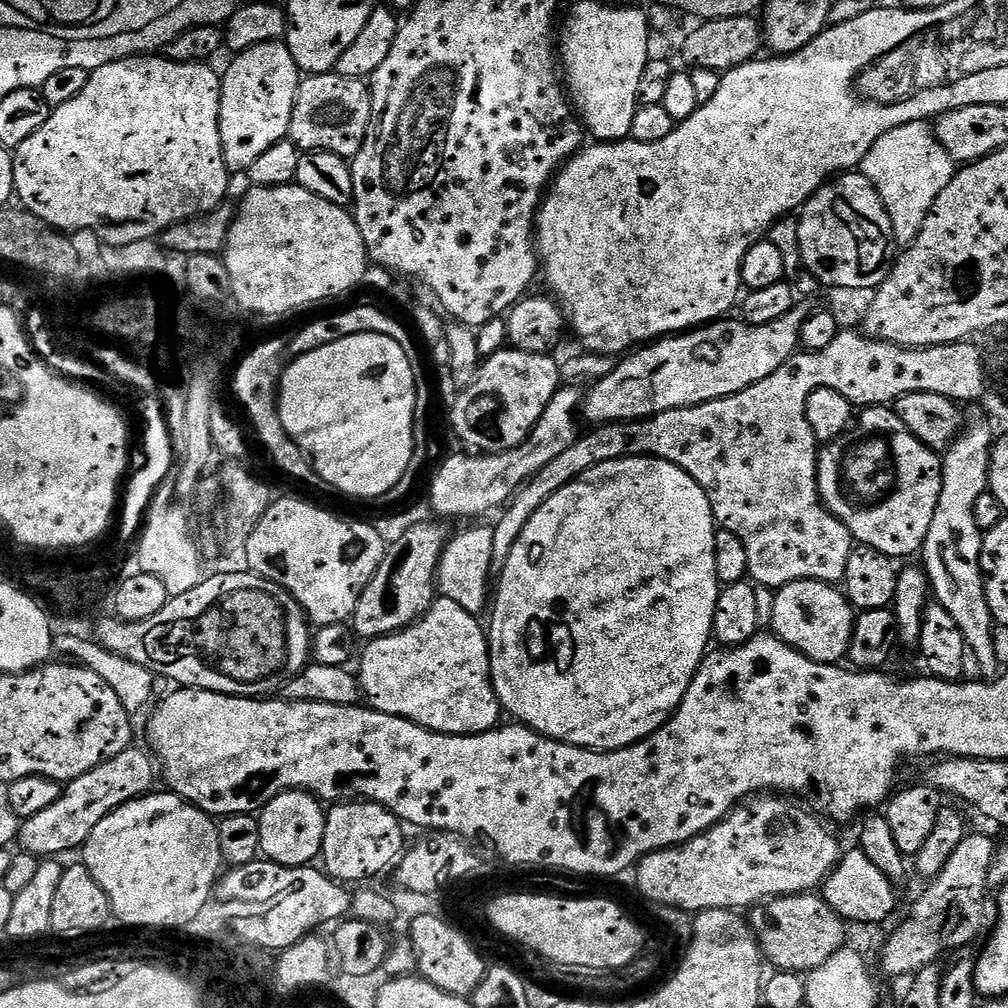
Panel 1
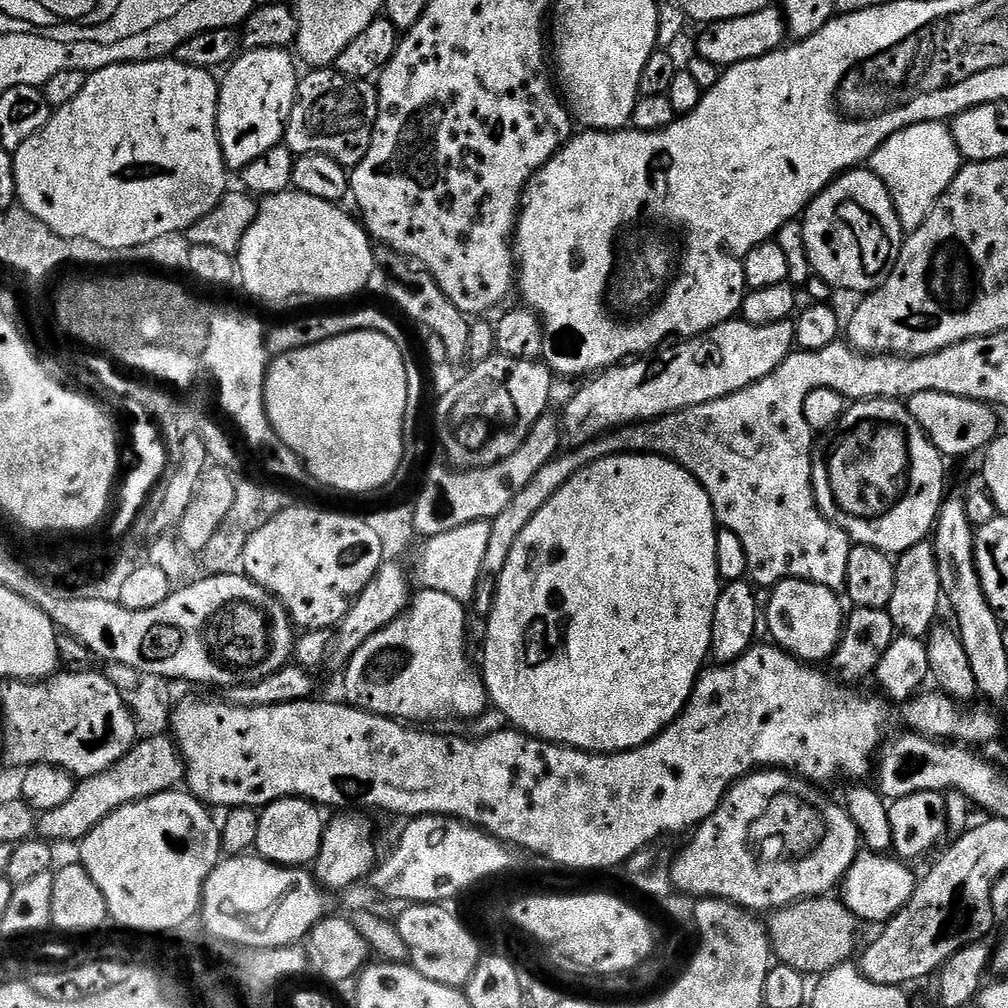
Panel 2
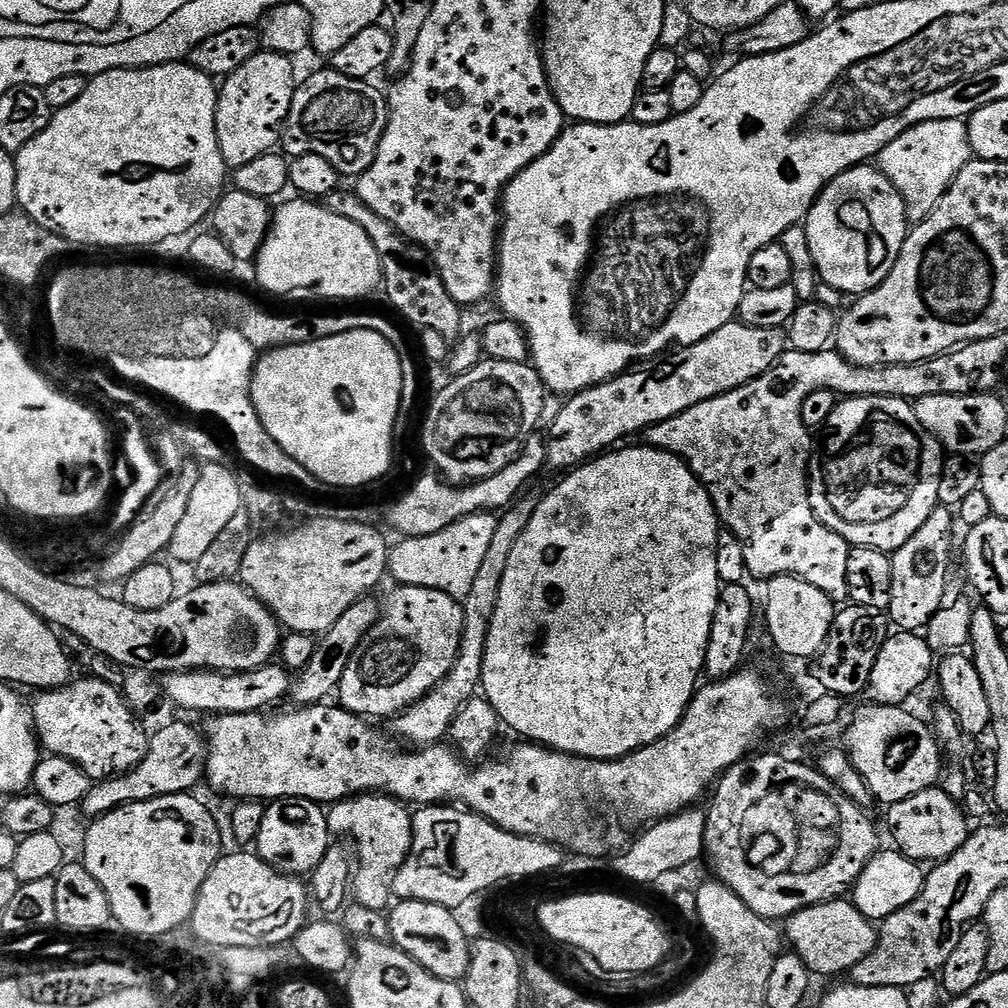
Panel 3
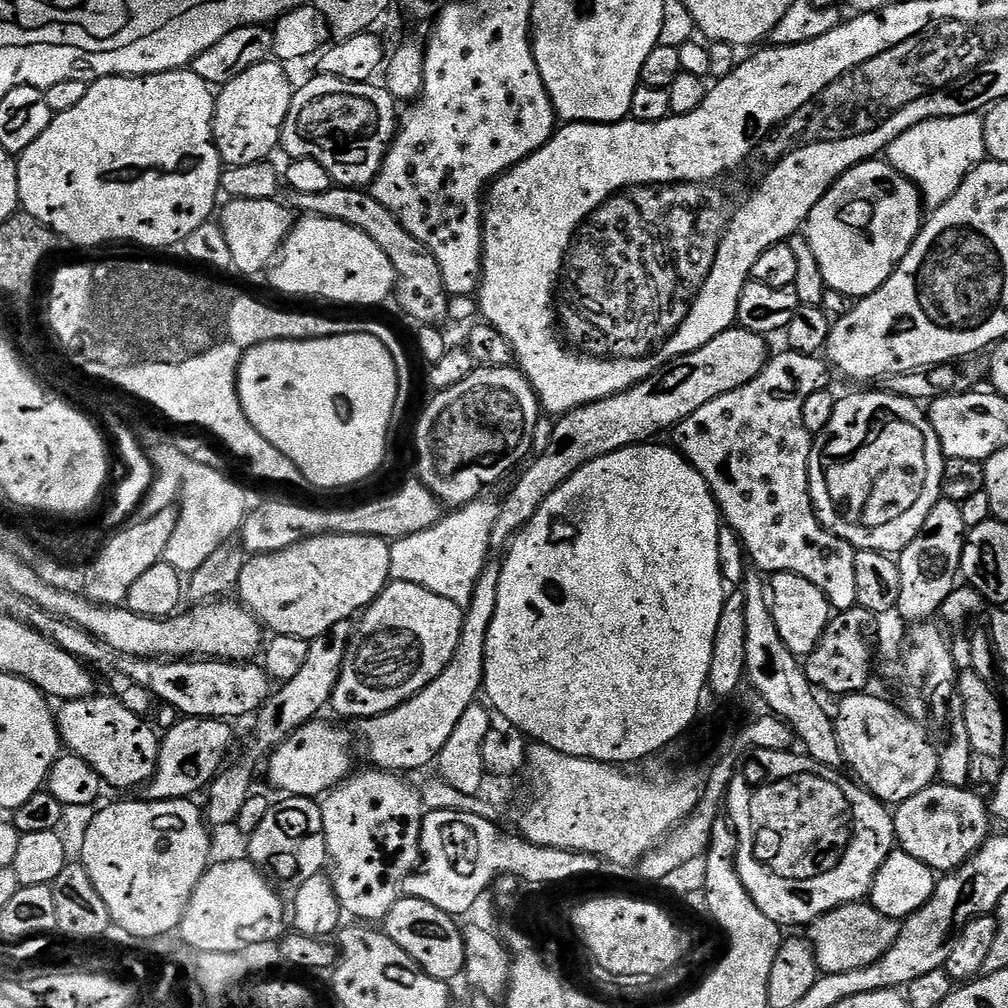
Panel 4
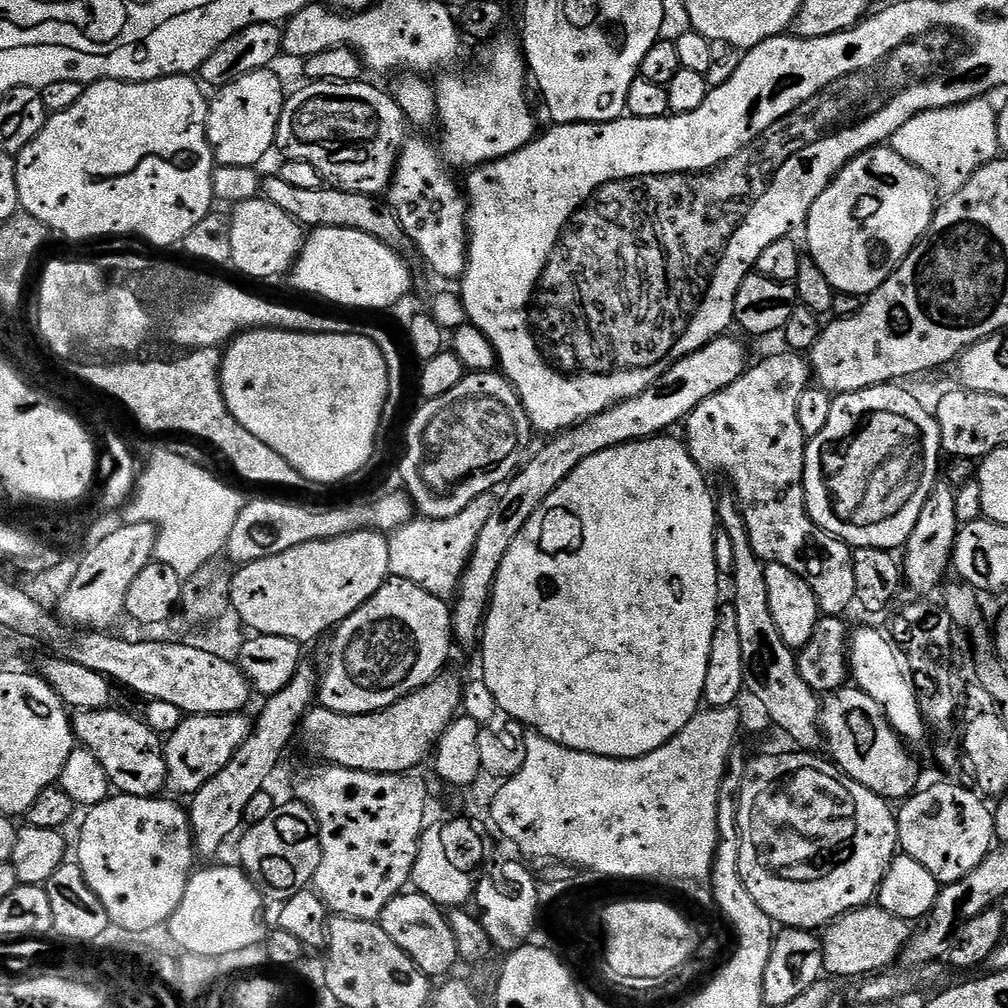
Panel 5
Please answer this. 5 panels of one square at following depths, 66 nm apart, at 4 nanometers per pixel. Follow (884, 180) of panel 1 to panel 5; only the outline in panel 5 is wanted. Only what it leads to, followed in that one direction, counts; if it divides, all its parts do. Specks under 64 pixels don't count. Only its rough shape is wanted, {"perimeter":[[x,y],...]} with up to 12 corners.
{"perimeter":[[981,98],[918,114],[890,146],[950,197],[1001,155]]}

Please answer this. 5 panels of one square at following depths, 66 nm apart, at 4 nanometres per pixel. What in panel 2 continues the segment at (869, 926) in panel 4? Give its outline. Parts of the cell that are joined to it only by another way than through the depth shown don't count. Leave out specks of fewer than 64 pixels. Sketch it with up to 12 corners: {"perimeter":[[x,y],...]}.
{"perimeter":[[843,899],[775,909],[779,963],[809,977],[853,959],[858,921]]}

